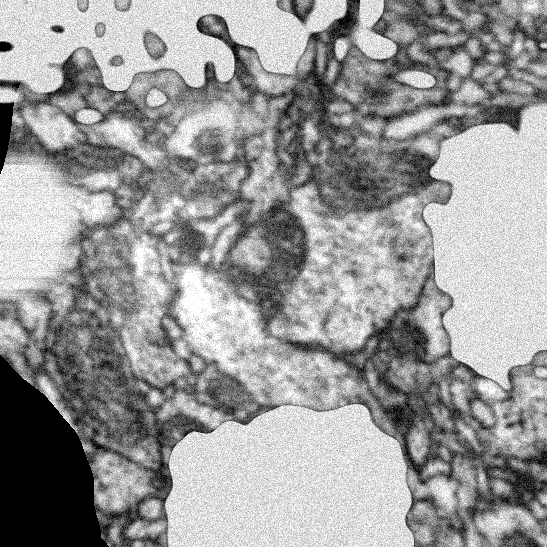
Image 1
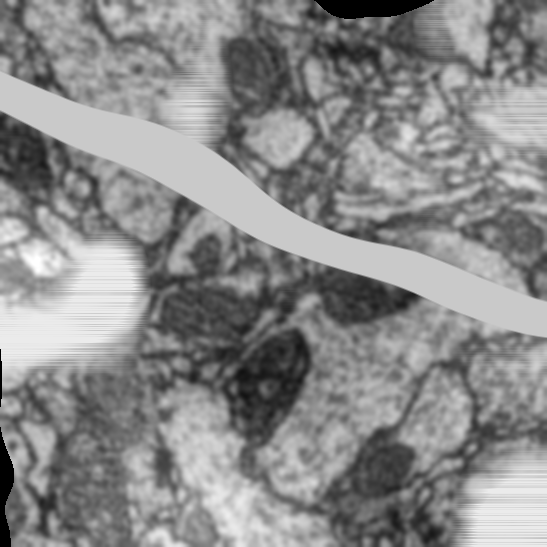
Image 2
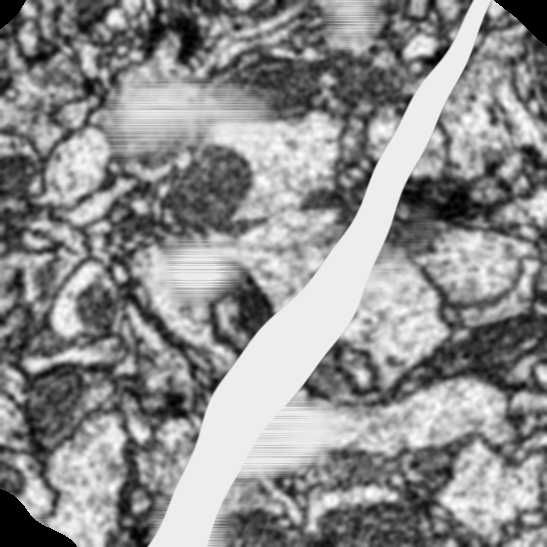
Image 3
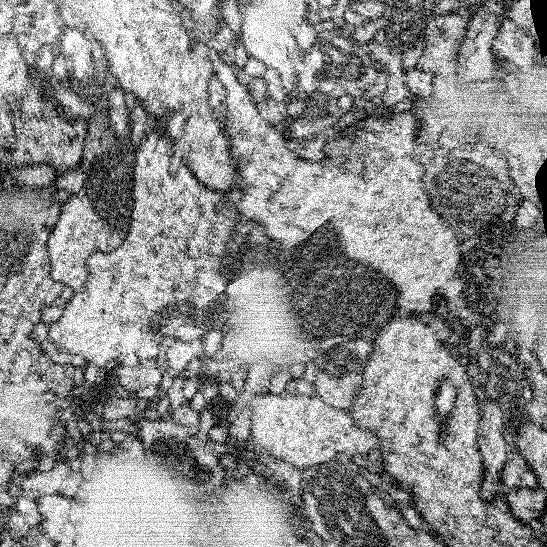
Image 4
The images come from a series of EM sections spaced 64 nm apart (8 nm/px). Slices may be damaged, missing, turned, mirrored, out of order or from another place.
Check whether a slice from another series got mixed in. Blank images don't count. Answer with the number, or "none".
none

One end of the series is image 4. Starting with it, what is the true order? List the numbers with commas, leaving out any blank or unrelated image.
4, 2, 1, 3

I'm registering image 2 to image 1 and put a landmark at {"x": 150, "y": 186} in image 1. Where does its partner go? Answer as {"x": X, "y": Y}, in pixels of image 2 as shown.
{"x": 152, "y": 313}

